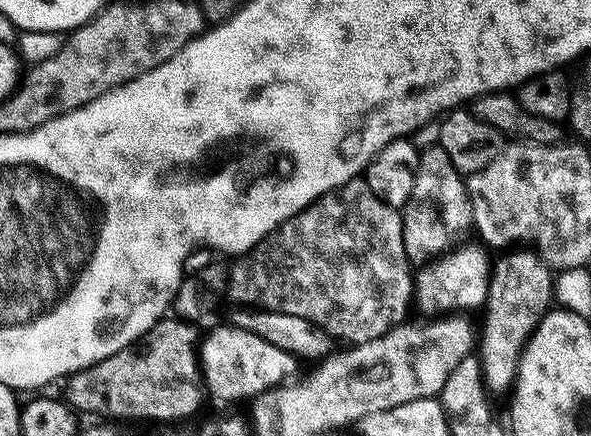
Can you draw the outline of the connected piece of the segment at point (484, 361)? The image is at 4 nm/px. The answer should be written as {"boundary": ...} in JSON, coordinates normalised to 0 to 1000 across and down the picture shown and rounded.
{"boundary":[[[873,576],[854,578],[854,589],[841,608],[838,601],[826,658],[822,706],[817,711],[819,766],[814,773],[810,766],[809,773],[812,846],[819,853],[821,885],[834,904],[849,899],[858,883],[861,890],[871,876],[887,794],[893,789],[914,734],[937,700],[936,619],[929,617],[905,578],[866,578]]]}

